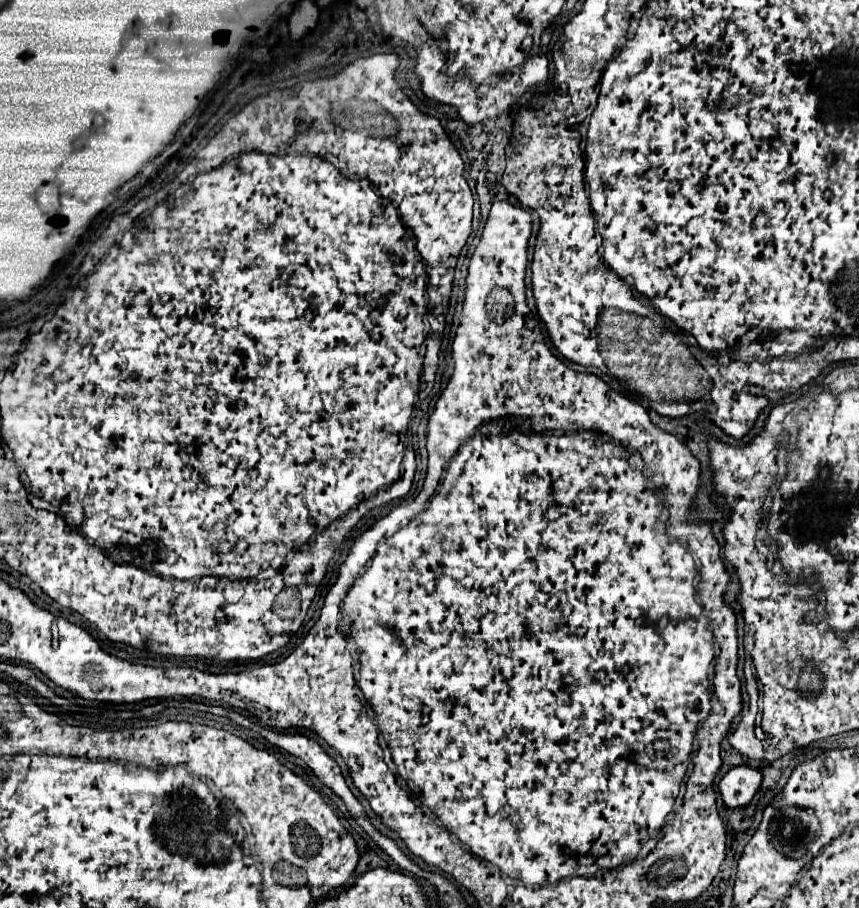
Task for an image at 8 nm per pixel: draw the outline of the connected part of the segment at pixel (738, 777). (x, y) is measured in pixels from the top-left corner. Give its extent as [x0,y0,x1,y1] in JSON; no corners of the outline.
[719,765,761,807]

